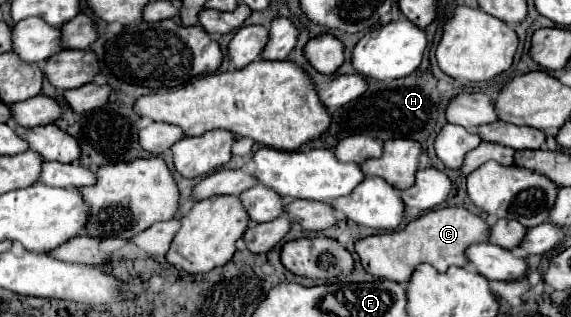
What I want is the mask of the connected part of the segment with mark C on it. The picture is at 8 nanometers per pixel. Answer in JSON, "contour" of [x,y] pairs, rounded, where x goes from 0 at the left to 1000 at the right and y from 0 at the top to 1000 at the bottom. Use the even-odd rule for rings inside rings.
{"contour":[[[778,653],[732,685],[701,729],[630,754],[623,767],[623,792],[644,861],[669,880],[715,893],[729,842],[739,830],[753,830],[767,855],[781,855],[792,836],[816,842],[823,830],[816,811],[816,785],[830,767],[851,767],[855,754],[858,710],[844,685],[823,672],[813,653]]]}

